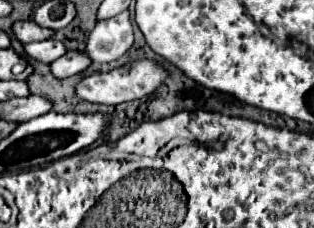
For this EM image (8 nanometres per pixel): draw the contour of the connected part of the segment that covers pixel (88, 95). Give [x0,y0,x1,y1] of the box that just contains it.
[75,60,167,106]

